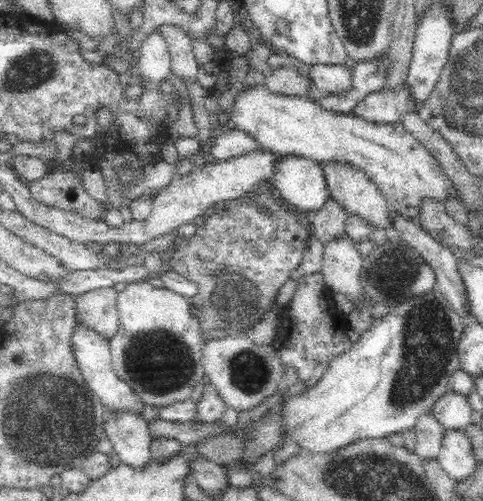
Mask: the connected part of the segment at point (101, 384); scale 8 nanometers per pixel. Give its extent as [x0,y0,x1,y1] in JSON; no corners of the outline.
[68,319,143,413]

